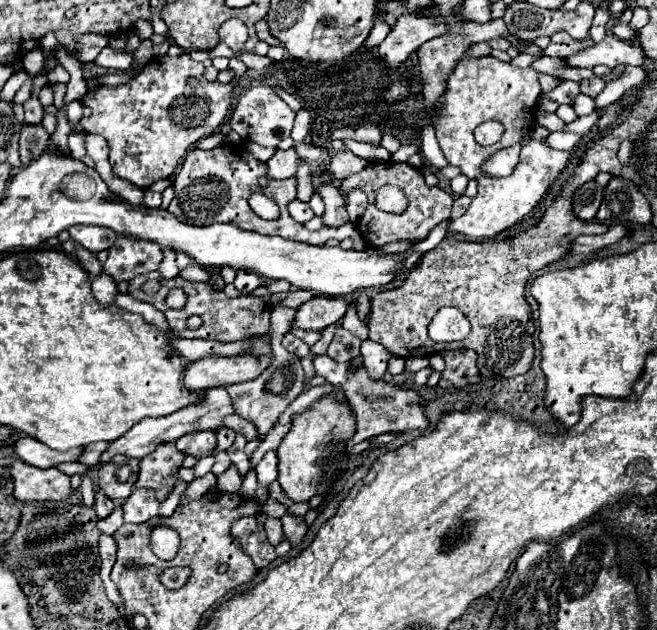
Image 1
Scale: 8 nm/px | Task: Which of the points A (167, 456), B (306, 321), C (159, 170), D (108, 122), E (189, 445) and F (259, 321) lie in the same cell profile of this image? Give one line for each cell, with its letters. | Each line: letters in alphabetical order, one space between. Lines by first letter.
A
B
C D
E
F

